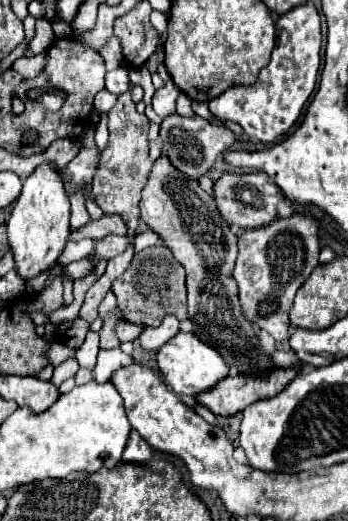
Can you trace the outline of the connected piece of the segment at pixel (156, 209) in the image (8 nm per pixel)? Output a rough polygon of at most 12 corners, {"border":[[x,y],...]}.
{"border":[[166,154],[140,222],[186,268],[192,332],[232,374],[270,370],[232,276],[238,238]]}

